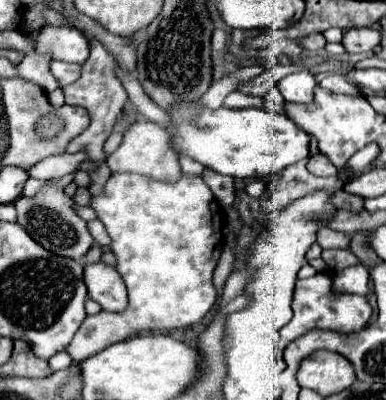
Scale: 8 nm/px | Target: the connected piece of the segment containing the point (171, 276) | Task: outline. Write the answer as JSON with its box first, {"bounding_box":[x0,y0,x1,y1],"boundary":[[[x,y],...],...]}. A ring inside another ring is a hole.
{"bounding_box":[67,173,225,361],"boundary":[[[111,173],[103,191],[89,199],[89,207],[95,209],[97,219],[105,225],[111,237],[111,251],[117,257],[119,275],[129,291],[129,307],[127,311],[113,315],[101,311],[91,315],[79,327],[75,339],[67,347],[71,351],[73,361],[87,359],[105,347],[123,341],[139,331],[159,331],[159,329],[181,329],[193,323],[199,323],[207,311],[217,301],[217,291],[213,287],[213,271],[217,267],[221,255],[221,229],[225,225],[225,213],[211,193],[211,201],[201,193],[211,193],[211,189],[203,183],[199,175],[183,173],[177,181],[157,181],[137,173]]]}

